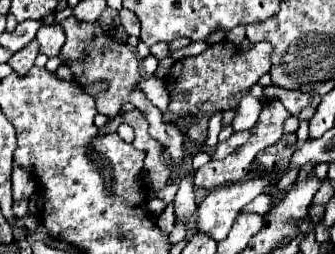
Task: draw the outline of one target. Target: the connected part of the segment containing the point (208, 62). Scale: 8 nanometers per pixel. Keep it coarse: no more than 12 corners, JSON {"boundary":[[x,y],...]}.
{"boundary":[[218,42],[176,60],[164,76],[170,116],[198,116],[204,144],[208,118],[238,106],[270,70],[268,42],[246,54]]}

